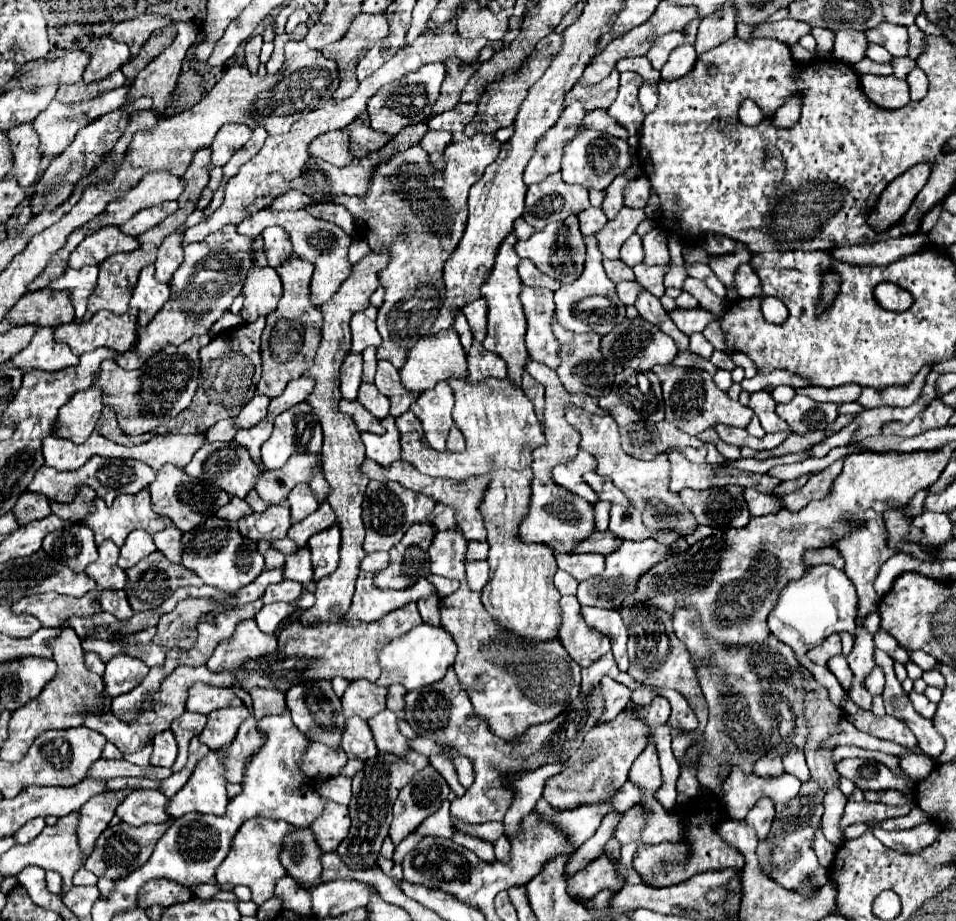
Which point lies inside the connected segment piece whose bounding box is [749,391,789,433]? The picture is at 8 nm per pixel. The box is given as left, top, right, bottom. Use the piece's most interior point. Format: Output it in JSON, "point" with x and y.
{"point":[764,407]}

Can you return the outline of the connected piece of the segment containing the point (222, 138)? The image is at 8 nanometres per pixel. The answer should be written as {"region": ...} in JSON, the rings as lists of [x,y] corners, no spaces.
{"region":[[[225,125],[219,129],[211,145],[211,167],[223,167],[249,139],[251,129],[247,125]]]}

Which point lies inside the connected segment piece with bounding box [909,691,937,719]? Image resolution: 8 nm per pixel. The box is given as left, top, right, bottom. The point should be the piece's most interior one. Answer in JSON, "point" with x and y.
{"point":[920,702]}

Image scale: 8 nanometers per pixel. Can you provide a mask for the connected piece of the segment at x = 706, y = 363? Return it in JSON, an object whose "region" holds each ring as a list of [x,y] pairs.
{"region":[[[681,351],[681,353],[677,353],[673,365],[677,365],[677,367],[703,369],[703,371],[707,371],[707,373],[711,373],[711,375],[715,375],[715,371],[717,371],[717,367],[715,367],[709,359],[703,359],[703,357],[699,357],[699,355],[693,355],[691,351]]]}

